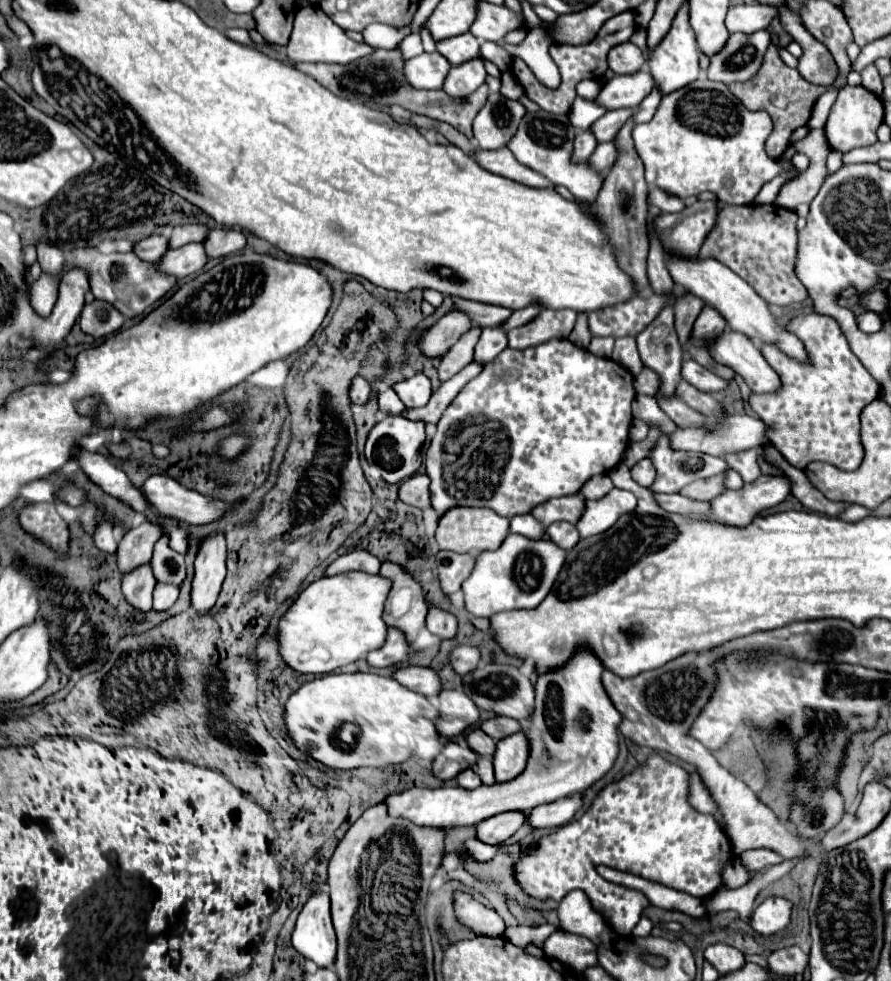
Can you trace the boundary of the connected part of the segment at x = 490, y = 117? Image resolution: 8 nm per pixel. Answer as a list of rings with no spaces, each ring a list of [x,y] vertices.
[[[489,93],[485,107],[473,121],[477,145],[481,149],[505,147],[517,131],[521,115],[525,115],[525,107],[519,101],[505,99],[501,93]]]

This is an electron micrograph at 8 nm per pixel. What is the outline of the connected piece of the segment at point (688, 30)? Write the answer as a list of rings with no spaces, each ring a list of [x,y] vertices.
[[[685,1],[681,5],[681,9],[677,11],[671,31],[665,35],[663,43],[657,45],[657,49],[649,55],[647,65],[649,65],[657,85],[661,87],[663,95],[669,91],[677,91],[679,87],[685,87],[697,79],[697,75],[699,75],[699,47],[697,47],[695,31],[689,23],[689,1]]]

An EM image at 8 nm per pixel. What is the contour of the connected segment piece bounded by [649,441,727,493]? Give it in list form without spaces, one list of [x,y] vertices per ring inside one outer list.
[[[657,443],[649,455],[651,463],[657,467],[657,479],[651,485],[655,493],[679,493],[685,485],[713,477],[727,469],[725,459],[713,457],[707,453],[693,453],[693,451],[677,451],[671,449],[667,443]]]

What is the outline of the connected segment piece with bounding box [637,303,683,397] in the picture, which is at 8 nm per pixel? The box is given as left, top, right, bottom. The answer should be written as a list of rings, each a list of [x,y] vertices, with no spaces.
[[[667,303],[653,323],[637,335],[637,347],[643,365],[661,377],[657,393],[673,397],[683,363],[683,349],[673,325],[673,303]]]

